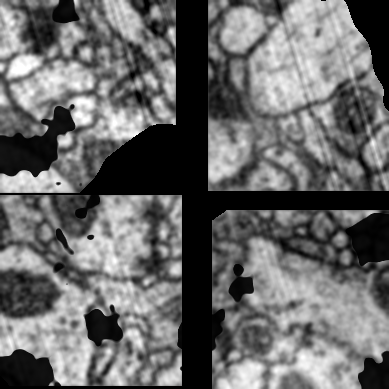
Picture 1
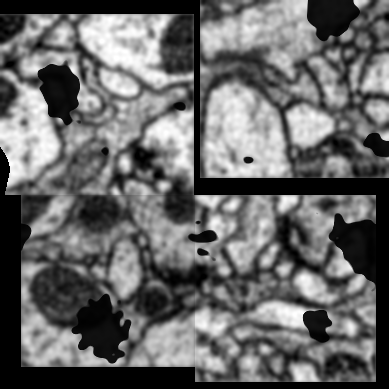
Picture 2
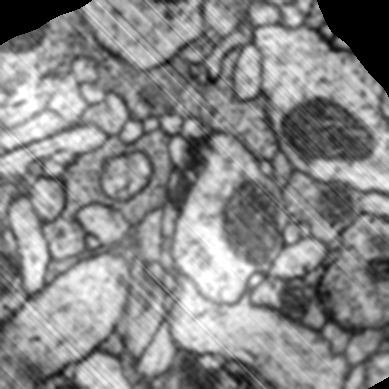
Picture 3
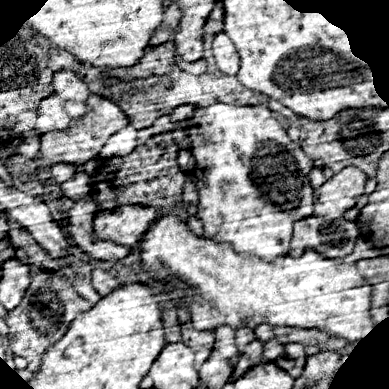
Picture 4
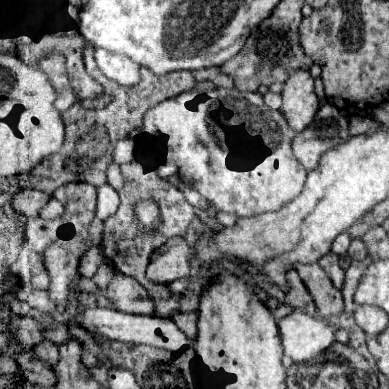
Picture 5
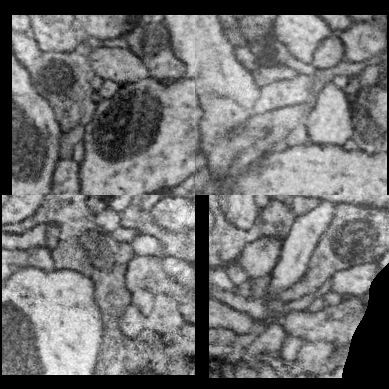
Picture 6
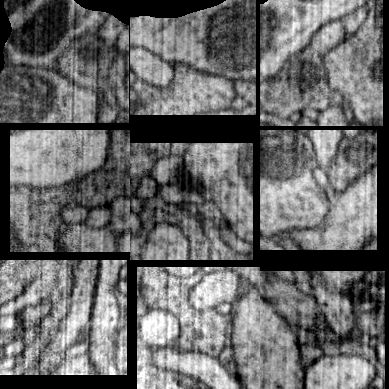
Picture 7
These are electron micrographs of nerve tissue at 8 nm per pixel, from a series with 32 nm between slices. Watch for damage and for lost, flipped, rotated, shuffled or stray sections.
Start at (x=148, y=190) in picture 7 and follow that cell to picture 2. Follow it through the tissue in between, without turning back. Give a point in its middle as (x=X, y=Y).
(x=127, y=162)

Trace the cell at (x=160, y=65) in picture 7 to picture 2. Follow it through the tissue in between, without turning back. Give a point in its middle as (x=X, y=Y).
(x=122, y=86)

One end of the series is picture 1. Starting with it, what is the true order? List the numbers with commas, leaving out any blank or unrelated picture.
1, 4, 2, 5, 6, 3, 7

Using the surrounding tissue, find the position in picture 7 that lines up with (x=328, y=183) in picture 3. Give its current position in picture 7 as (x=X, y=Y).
(x=282, y=69)

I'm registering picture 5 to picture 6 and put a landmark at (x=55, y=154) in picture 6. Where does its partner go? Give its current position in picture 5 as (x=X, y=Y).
(x=197, y=66)

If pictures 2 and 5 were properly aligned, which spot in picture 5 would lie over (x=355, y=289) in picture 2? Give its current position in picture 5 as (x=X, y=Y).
(x=174, y=297)

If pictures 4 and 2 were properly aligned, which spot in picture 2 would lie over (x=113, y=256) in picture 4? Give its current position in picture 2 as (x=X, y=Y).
(x=358, y=287)

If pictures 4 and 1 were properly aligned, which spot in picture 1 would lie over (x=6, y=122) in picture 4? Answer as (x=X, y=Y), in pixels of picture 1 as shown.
(x=128, y=110)

